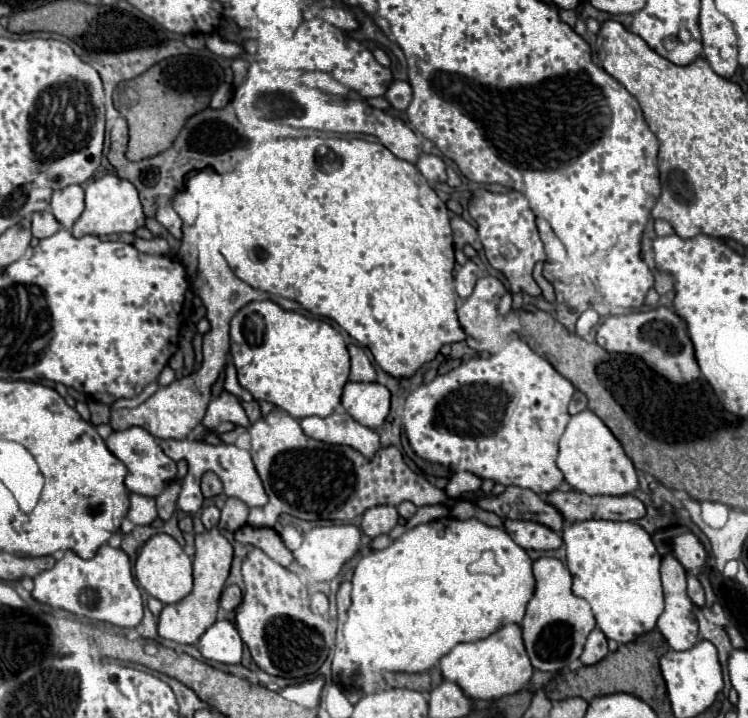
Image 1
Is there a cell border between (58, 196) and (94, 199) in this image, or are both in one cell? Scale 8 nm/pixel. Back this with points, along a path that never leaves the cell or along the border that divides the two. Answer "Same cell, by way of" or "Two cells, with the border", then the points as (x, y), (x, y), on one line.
Two cells, with the border (70, 230), (73, 226), (73, 223), (75, 223), (75, 221), (77, 221), (77, 219), (81, 217), (83, 211), (85, 210), (85, 185)

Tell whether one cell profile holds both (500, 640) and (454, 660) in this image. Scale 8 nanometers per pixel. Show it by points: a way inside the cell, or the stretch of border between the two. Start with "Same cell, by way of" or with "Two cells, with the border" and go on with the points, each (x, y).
Same cell, by way of (470, 655), (457, 654)

